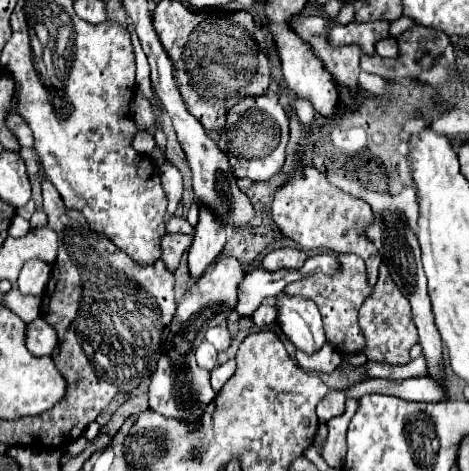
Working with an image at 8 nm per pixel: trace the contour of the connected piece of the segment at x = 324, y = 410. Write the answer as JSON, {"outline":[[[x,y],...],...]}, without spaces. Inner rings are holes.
{"outline":[[[336,389],[330,391],[318,405],[318,417],[322,423],[328,423],[332,417],[344,413],[344,399],[346,399],[346,389]]]}

